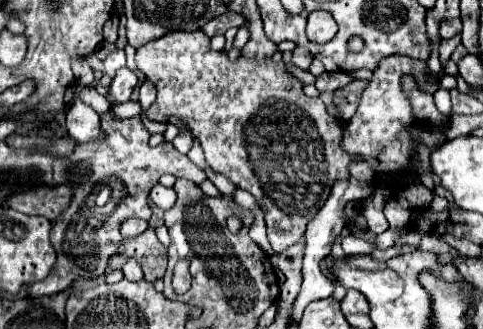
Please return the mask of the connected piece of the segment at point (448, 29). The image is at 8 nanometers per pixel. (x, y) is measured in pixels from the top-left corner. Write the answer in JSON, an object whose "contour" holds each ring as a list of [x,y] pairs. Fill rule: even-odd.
{"contour":[[[446,19],[446,21],[440,23],[440,35],[442,35],[442,39],[450,39],[450,37],[454,37],[460,31],[462,31],[460,19]]]}

